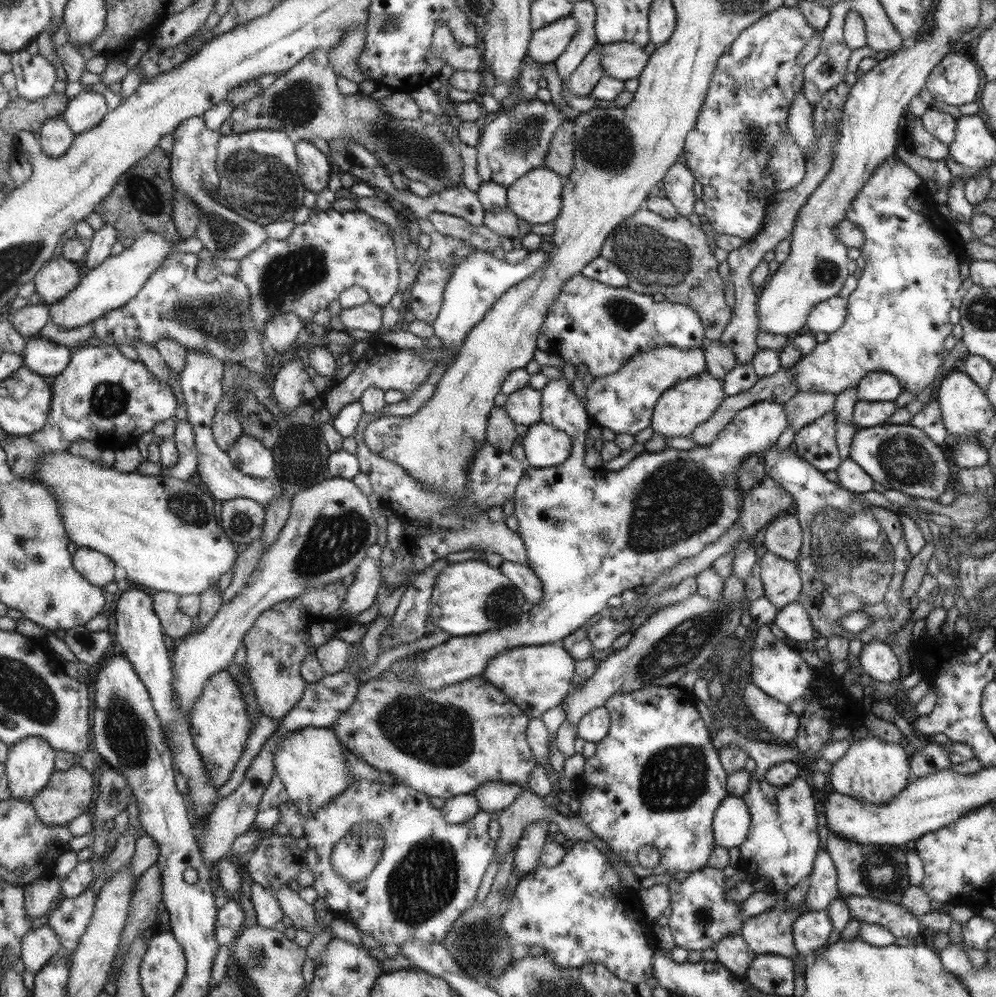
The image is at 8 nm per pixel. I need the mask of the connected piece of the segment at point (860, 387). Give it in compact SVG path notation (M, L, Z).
M868 372L854 388L861 402L894 402L903 391L897 377L886 372Z

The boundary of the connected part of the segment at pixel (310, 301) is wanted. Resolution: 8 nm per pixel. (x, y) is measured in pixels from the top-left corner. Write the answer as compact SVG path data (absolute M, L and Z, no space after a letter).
M326 206L310 210L306 223L296 225L285 240L268 238L239 261L237 276L250 292L250 316L260 332L284 312L296 312L303 322L329 308L343 291L362 286L377 306L388 306L397 290L397 262L392 232L383 221L362 210L339 212Z

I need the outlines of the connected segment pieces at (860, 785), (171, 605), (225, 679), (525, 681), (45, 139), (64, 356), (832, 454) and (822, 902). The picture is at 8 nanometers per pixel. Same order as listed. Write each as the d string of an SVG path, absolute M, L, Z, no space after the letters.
M868 734L860 741L851 741L844 755L832 764L829 784L837 794L869 804L885 804L908 786L909 765L902 746L897 746L897 743L879 742L878 738Z
M172 592L153 593L154 609L160 616L164 631L176 642L182 641L193 630L193 620L181 610L181 595Z
M227 670L209 679L190 714L193 738L217 788L227 784L232 777L237 763L246 751L248 738L253 732L247 714L247 704L233 677L234 671Z
M549 643L543 646L533 645L504 650L485 664L482 674L517 705L521 712L527 713L529 717L540 718L545 711L563 702L572 687L575 671L576 663L563 647Z
M64 115L48 118L40 128L39 139L44 151L52 157L62 157L74 143L76 134L73 132Z
M37 335L29 338L24 364L41 376L56 377L68 368L72 355L69 347Z
M833 411L813 420L794 435L795 454L817 471L835 471L840 466L839 446L836 444L836 416Z
M820 850L813 862L813 873L809 879L809 889L805 893L805 911L826 910L838 898L836 869L826 851Z

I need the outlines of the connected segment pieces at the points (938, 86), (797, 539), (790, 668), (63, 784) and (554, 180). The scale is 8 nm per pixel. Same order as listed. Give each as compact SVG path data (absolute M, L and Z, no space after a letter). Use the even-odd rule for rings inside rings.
M949 53L936 67L929 71L924 88L933 99L943 104L961 106L977 98L979 74L973 61Z
M785 513L766 526L764 547L775 556L796 561L802 548L803 532L795 515Z
M769 624L759 626L753 640L752 650L749 656L751 663L751 683L761 689L767 696L772 697L776 704L789 706L792 700L797 700L808 692L808 684L813 679L813 674L807 664L793 652L791 658L787 658L787 646L783 642L775 642L775 636L769 631ZM789 660L789 664L785 664Z
M76 765L66 771L55 771L49 784L37 796L32 798L32 805L36 808L37 816L48 825L65 825L75 820L85 812L94 809L95 780L93 773Z
M537 167L506 188L506 205L528 224L552 223L560 214L561 178L545 167Z

